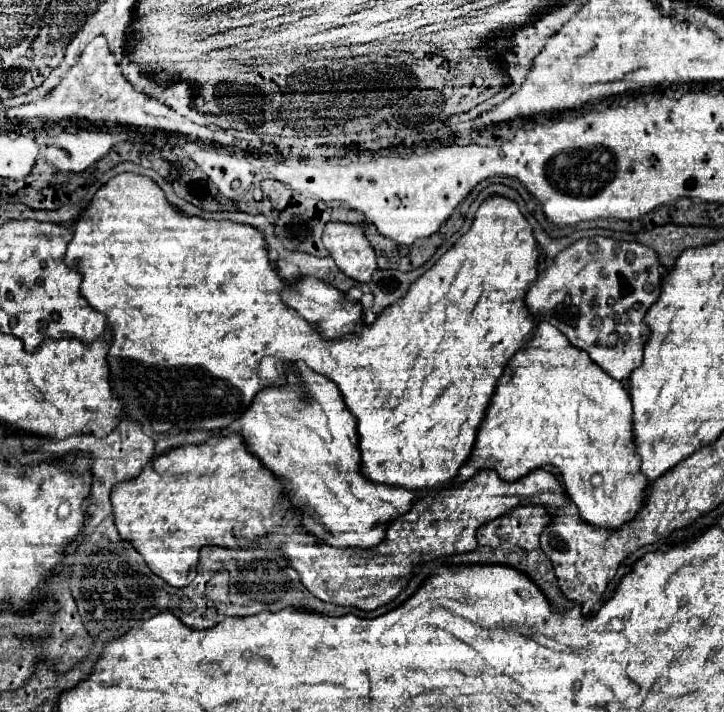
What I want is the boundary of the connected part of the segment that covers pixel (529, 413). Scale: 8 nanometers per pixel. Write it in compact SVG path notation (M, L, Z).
M538 323L534 335L530 337L530 341L510 359L510 363L506 365L502 377L498 379L496 383L496 389L494 389L494 395L490 399L490 405L486 409L486 419L480 423L478 427L478 439L474 443L474 451L472 451L472 457L462 465L462 471L458 471L458 479L454 479L454 483L462 483L470 477L474 477L478 471L484 471L484 469L492 469L498 473L500 479L504 481L518 481L522 479L524 475L528 475L530 471L534 469L540 469L544 465L554 465L560 469L562 473L562 479L566 483L566 489L568 489L568 495L572 499L572 503L578 507L578 513L580 517L594 525L594 527L610 527L610 529L618 529L622 523L628 523L630 519L634 519L634 515L644 507L644 501L646 501L646 491L650 487L650 481L646 479L646 475L642 475L640 471L640 457L638 453L634 453L634 429L632 429L632 407L630 407L630 395L628 391L624 389L624 385L616 379L612 379L608 373L604 373L598 365L594 365L588 355L576 347L572 347L564 335L560 335L558 329L554 329L554 325L550 323Z

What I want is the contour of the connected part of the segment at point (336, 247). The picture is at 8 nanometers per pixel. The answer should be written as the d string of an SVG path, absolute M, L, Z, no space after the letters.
M328 223L324 229L324 247L338 269L358 281L368 283L376 271L376 255L358 225Z

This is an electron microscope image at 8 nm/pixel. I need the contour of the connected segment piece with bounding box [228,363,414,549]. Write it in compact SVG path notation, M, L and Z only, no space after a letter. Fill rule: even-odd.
M292 363L286 367L286 383L282 387L266 387L258 391L252 405L230 425L228 431L240 433L248 451L284 483L292 509L302 513L302 527L326 545L358 549L376 547L386 537L388 523L402 517L402 513L414 505L414 501L406 501L406 489L370 483L370 479L358 471L360 451L356 419L348 411L336 383L312 371L306 363Z

